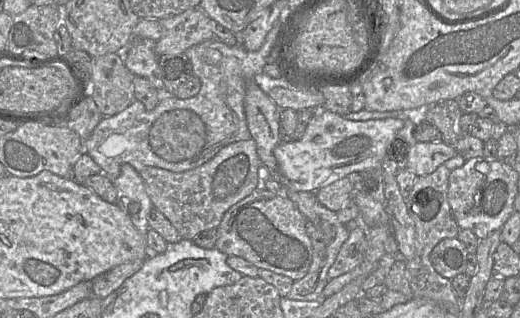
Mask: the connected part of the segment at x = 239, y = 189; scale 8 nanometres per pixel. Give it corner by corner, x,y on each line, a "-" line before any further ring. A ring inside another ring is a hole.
253,138
225,146
206,163
185,172
145,167
140,175
153,208
160,211
187,240
193,240
203,231
217,229
225,212
259,188
263,179

